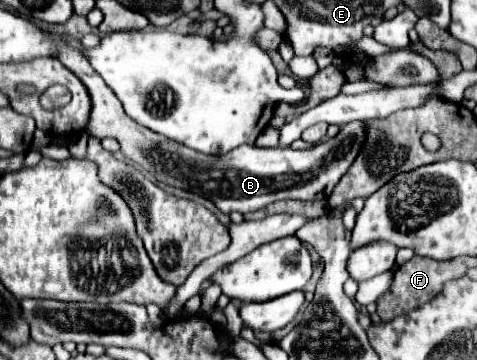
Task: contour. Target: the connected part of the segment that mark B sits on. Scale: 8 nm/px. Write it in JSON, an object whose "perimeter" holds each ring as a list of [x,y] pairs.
{"perimeter":[[[63,47],[61,63],[71,69],[89,89],[93,109],[87,131],[93,137],[117,139],[121,153],[127,159],[139,163],[149,173],[157,175],[161,183],[175,185],[179,189],[187,189],[205,199],[211,199],[227,215],[233,211],[239,211],[243,215],[259,211],[279,199],[327,199],[333,187],[351,167],[365,141],[365,123],[353,121],[351,125],[341,127],[341,131],[333,139],[313,147],[311,151],[293,151],[291,147],[261,149],[255,145],[241,145],[225,155],[203,155],[133,121],[125,113],[121,101],[111,93],[105,81],[93,71],[89,61],[79,51]]]}

